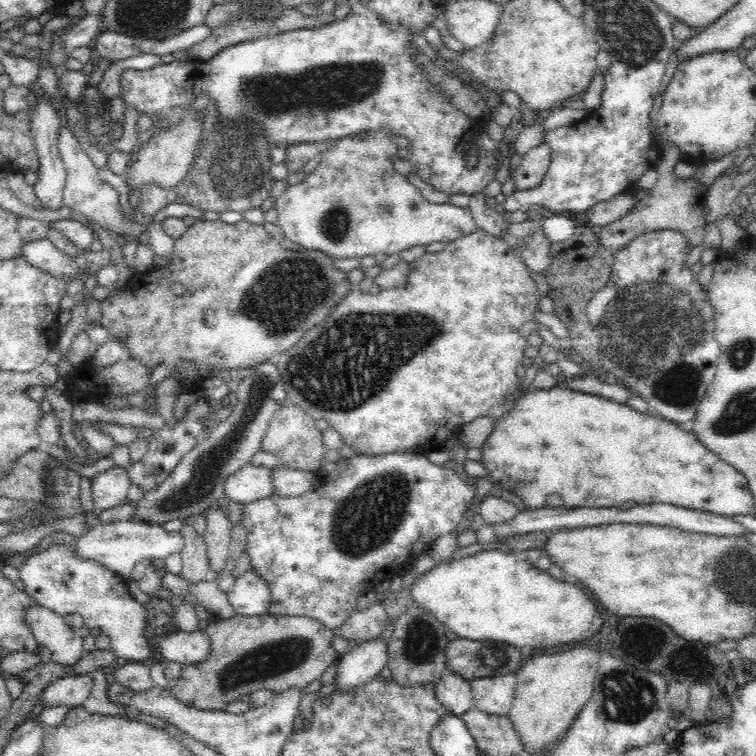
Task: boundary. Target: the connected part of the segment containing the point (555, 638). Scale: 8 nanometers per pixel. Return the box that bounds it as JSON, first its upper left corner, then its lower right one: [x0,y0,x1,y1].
[410,547,602,651]

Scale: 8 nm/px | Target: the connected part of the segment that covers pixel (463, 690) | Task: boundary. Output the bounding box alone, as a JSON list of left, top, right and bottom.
[435,672,473,716]

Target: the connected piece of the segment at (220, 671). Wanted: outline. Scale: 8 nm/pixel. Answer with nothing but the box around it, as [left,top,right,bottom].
[171,613,340,710]

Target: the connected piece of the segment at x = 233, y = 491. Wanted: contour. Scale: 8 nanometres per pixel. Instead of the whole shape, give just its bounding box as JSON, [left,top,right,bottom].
[224,464,270,505]

